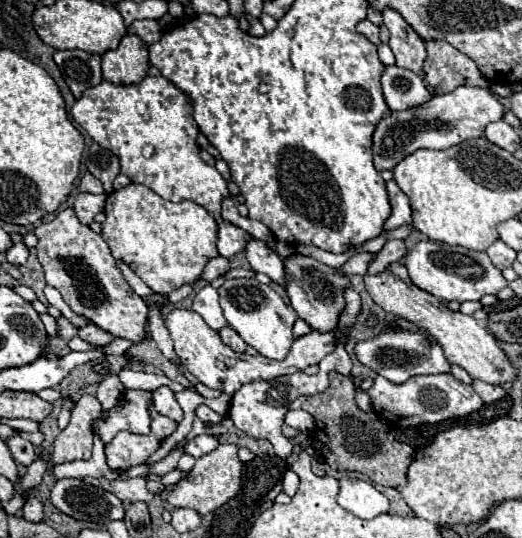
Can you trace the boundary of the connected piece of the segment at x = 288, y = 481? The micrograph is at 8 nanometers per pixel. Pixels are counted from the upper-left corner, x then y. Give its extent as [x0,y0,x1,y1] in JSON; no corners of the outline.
[281,469,299,497]

